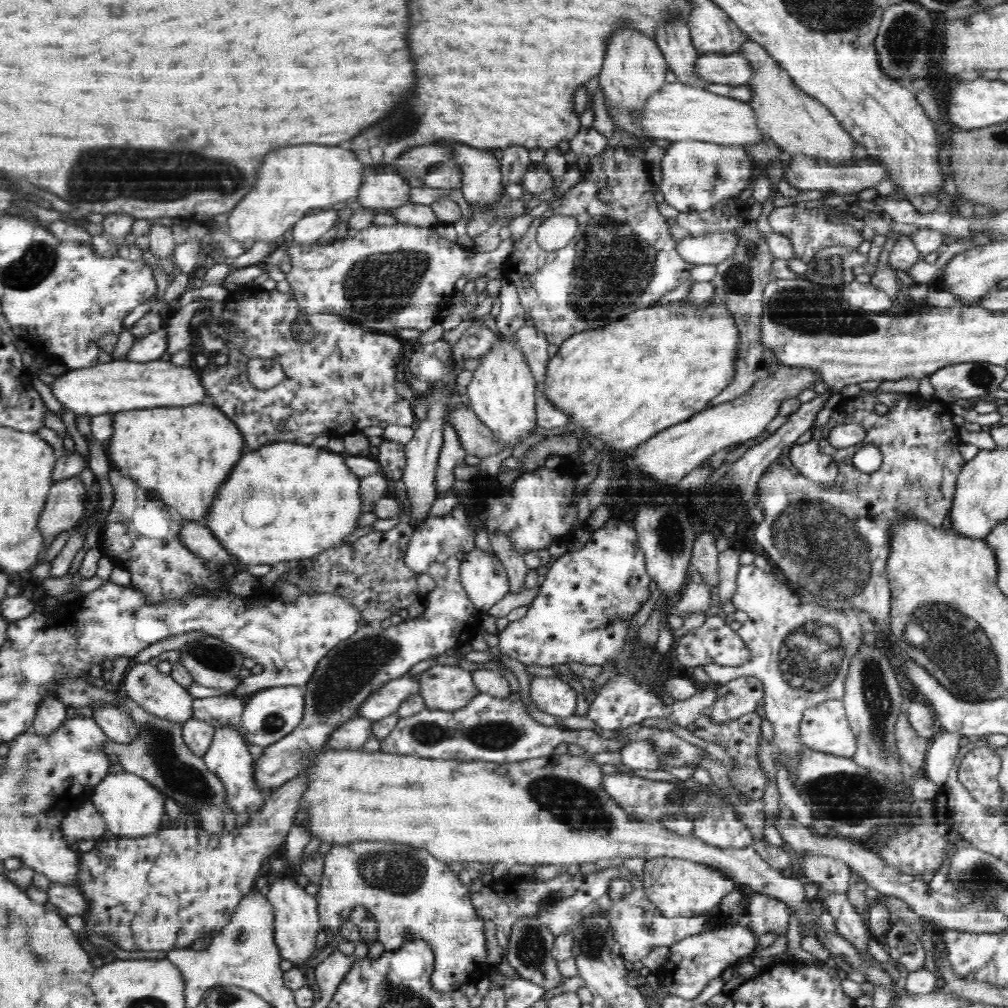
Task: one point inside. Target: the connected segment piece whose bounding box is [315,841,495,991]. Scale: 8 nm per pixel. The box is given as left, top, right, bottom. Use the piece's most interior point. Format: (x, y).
(410, 893)

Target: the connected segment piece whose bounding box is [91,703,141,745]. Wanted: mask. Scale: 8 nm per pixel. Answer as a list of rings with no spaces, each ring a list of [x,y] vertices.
[[[95,703],[91,709],[93,710],[93,719],[110,742],[128,745],[141,734],[139,726],[134,723],[134,720],[120,709],[100,705],[100,703]]]

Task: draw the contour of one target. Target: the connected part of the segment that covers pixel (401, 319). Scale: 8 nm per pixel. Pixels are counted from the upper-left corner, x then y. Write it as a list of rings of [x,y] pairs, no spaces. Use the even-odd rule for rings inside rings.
[[[396,222],[393,226],[370,226],[358,231],[354,238],[338,237],[334,244],[298,244],[290,243],[292,270],[285,280],[295,295],[300,312],[292,325],[295,341],[307,343],[317,335],[316,330],[307,321],[306,314],[336,313],[349,323],[363,327],[366,331],[395,335],[398,328],[415,328],[426,331],[439,321],[438,313],[447,308],[455,294],[455,284],[464,276],[469,280],[484,277],[491,270],[503,268],[504,262],[512,255],[516,241],[510,238],[501,242],[492,252],[472,254],[455,242],[442,240],[432,228],[408,225]]]

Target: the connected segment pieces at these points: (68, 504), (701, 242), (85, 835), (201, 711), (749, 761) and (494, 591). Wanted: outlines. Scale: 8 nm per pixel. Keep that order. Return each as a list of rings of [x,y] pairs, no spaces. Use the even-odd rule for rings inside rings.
[[[79,476],[56,481],[50,488],[37,528],[51,543],[60,532],[72,531],[82,520],[87,500],[86,486]]]
[[[734,231],[710,235],[690,235],[677,242],[677,254],[686,262],[716,265],[734,256],[741,236]]]
[[[91,800],[68,813],[63,821],[63,832],[63,838],[72,844],[81,840],[99,840],[107,835],[104,820]]]
[[[212,696],[212,698],[200,698],[193,700],[193,719],[213,724],[215,728],[236,727],[240,737],[244,738],[245,731],[241,726],[241,715],[244,713],[248,700],[242,697]]]
[[[757,712],[744,714],[738,721],[724,722],[720,724],[720,738],[716,744],[724,749],[724,752],[734,760],[734,767],[729,770],[729,781],[734,785],[737,792],[741,792],[752,800],[760,800],[764,796],[764,790],[768,786],[768,776],[760,766],[758,746],[763,739],[761,724],[763,719]]]
[[[473,550],[459,568],[465,599],[484,612],[510,592],[508,573],[494,555]]]

